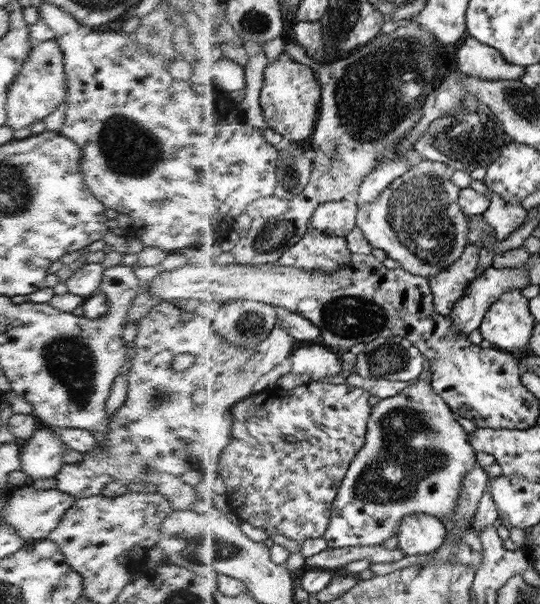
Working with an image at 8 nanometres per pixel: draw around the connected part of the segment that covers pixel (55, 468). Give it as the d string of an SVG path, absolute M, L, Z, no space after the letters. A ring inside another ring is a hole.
M54 428L37 429L22 446L20 472L33 481L38 478L53 479L64 465L62 454L67 447L58 435L58 430Z

